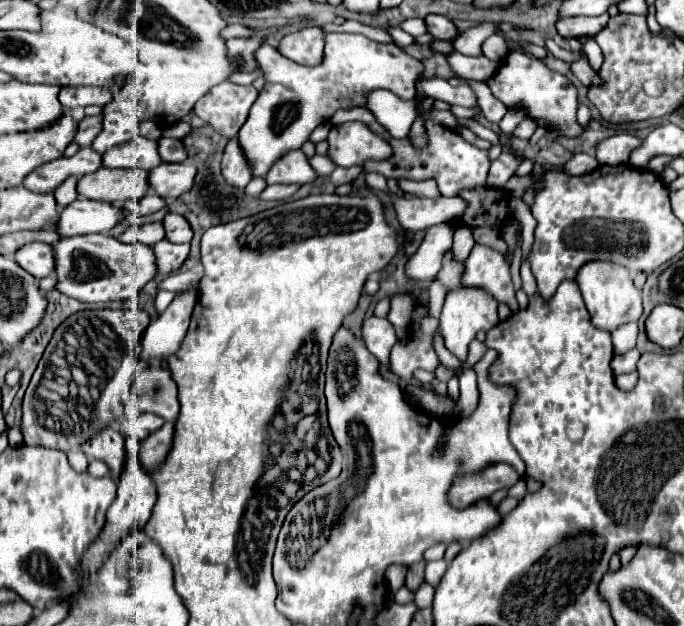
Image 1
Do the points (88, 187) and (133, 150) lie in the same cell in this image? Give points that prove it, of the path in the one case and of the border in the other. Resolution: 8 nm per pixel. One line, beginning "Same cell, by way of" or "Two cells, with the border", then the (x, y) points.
Two cells, with the border (103, 166), (110, 169), (140, 168), (145, 169), (147, 172)

